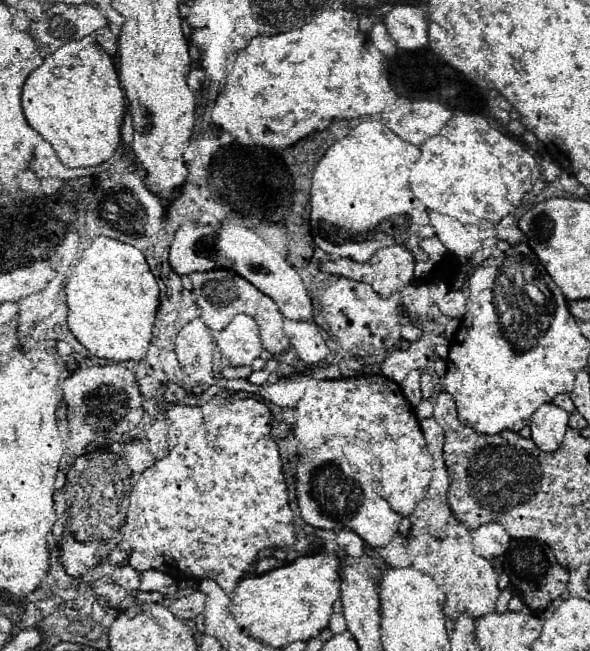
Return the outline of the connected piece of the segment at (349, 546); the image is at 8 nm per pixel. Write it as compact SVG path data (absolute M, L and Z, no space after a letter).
M346 528L338 532L336 544L338 544L348 556L354 556L354 558L362 556L362 552L364 552L364 542L362 542L362 538L356 536L352 530L346 530Z

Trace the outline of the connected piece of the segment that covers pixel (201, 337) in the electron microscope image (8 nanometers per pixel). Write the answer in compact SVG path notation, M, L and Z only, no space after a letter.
M194 318L192 322L188 322L176 336L174 352L182 368L186 370L188 378L194 382L200 382L206 386L210 384L222 386L222 382L212 378L214 350L216 350L216 342L200 318Z

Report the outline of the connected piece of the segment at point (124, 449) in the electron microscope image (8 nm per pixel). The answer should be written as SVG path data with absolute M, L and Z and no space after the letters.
M140 440L114 444L114 454L118 454L122 460L126 460L132 474L140 474L156 462L156 458L146 450L144 442L140 442Z

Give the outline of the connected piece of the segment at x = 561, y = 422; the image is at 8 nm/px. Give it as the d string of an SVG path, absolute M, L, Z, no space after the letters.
M542 404L534 416L532 416L532 440L536 442L536 446L544 452L554 452L566 432L568 426L568 414L554 406L554 404Z

